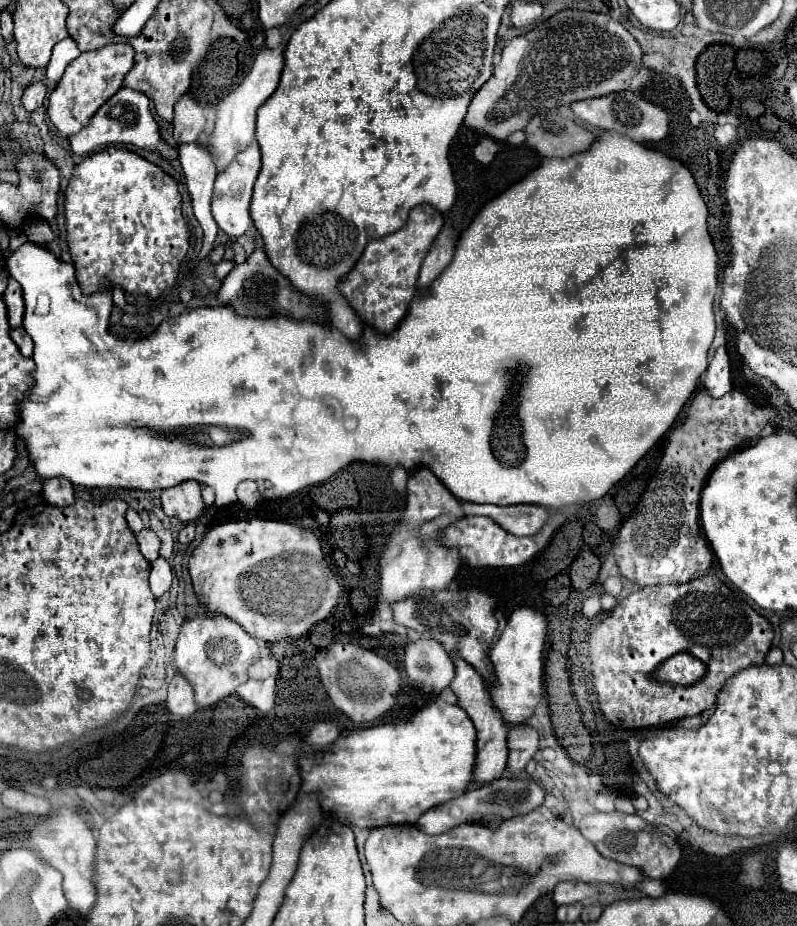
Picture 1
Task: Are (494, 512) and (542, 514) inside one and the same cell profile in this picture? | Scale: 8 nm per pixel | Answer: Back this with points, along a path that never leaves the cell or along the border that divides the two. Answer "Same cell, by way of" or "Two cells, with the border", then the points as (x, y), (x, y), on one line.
Same cell, by way of (536, 512)

